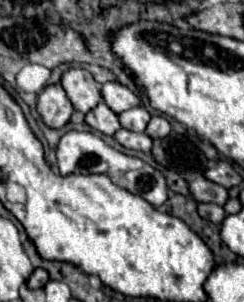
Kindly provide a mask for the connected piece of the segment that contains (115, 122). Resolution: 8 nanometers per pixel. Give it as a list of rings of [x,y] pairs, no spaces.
[[[100,102],[96,108],[92,108],[86,114],[86,124],[108,136],[114,136],[122,128],[118,114],[112,108],[108,108],[104,102]]]

